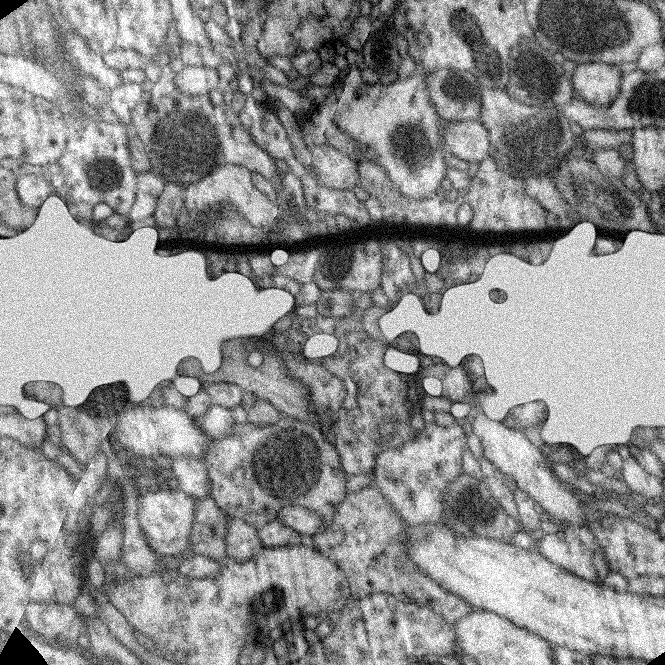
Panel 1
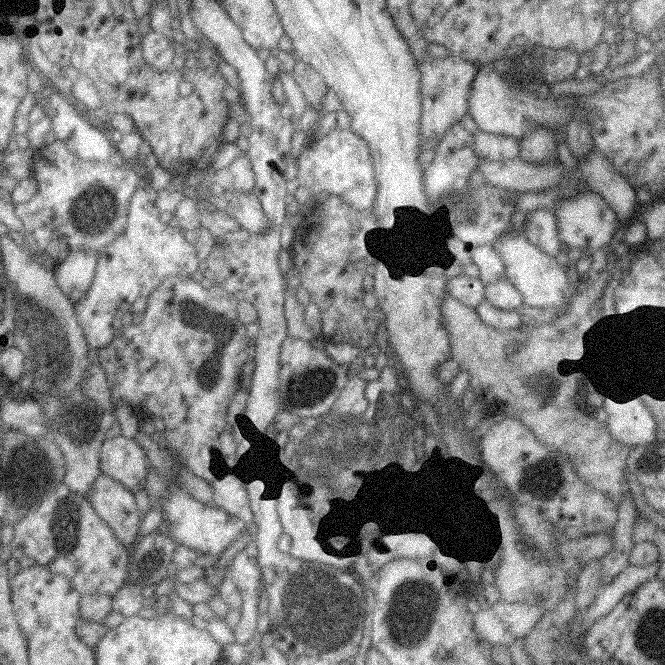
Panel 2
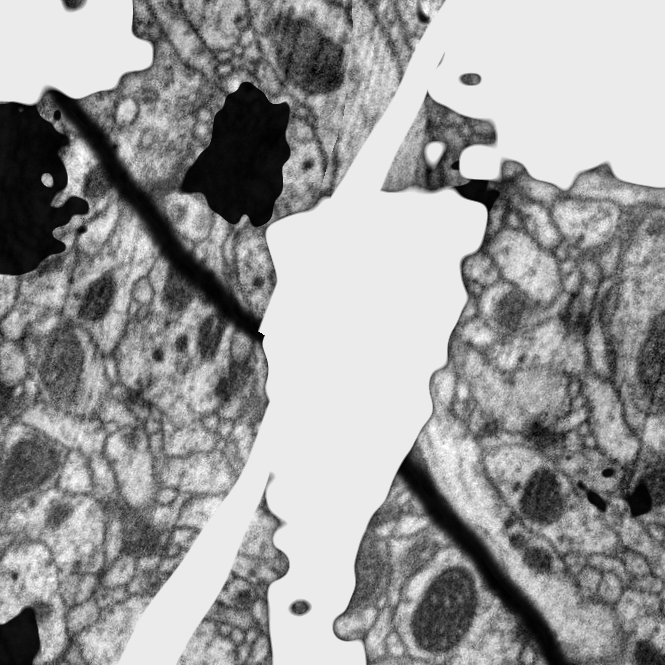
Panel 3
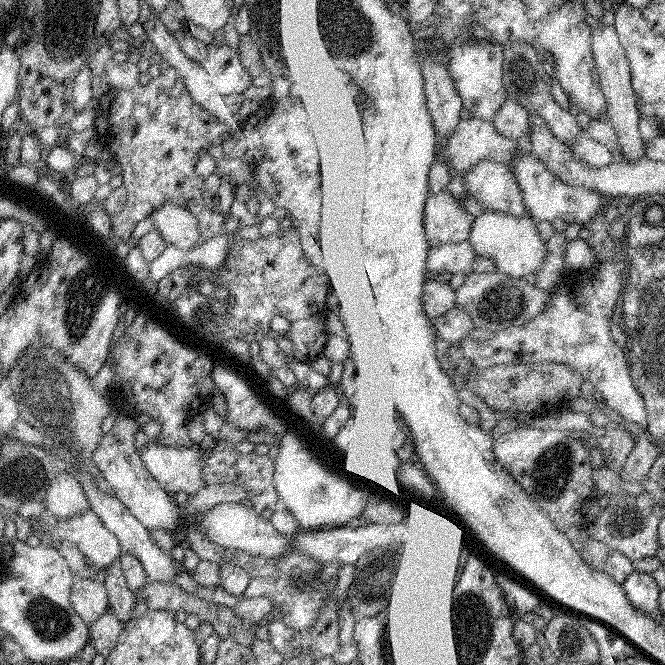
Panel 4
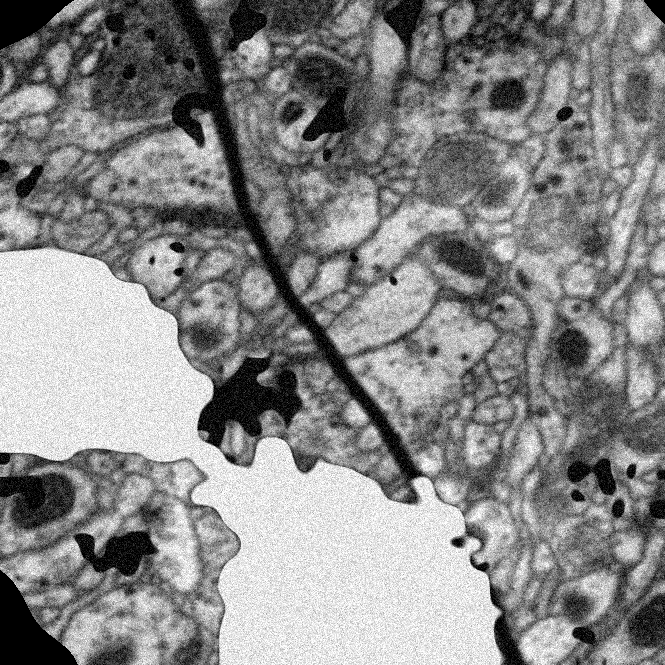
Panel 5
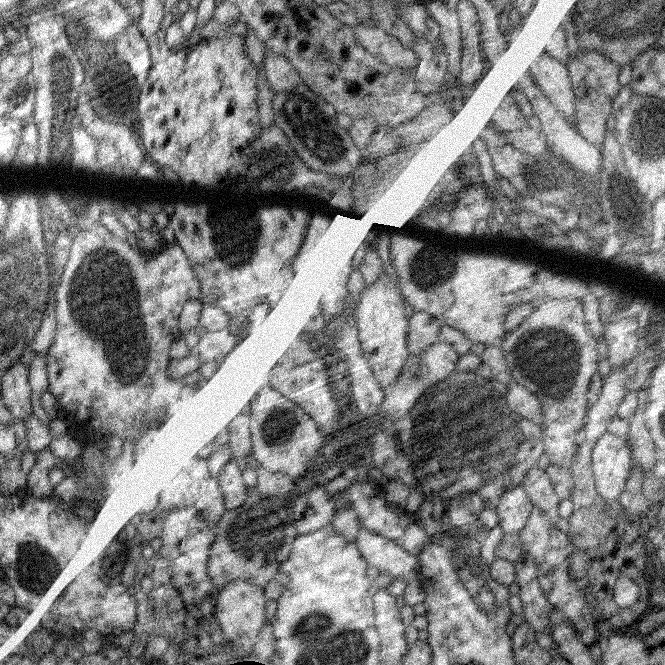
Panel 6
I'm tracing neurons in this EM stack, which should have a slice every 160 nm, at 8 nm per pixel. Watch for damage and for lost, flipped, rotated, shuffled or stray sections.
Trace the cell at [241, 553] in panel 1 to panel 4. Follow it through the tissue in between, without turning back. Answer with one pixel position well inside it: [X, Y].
[514, 121]

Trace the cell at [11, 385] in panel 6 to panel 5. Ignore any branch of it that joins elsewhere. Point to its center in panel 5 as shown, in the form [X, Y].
[58, 163]

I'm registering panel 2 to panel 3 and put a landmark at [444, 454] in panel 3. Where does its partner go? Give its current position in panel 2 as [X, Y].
[450, 426]

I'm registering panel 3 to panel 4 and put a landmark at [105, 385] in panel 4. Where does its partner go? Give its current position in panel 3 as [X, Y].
[121, 386]

